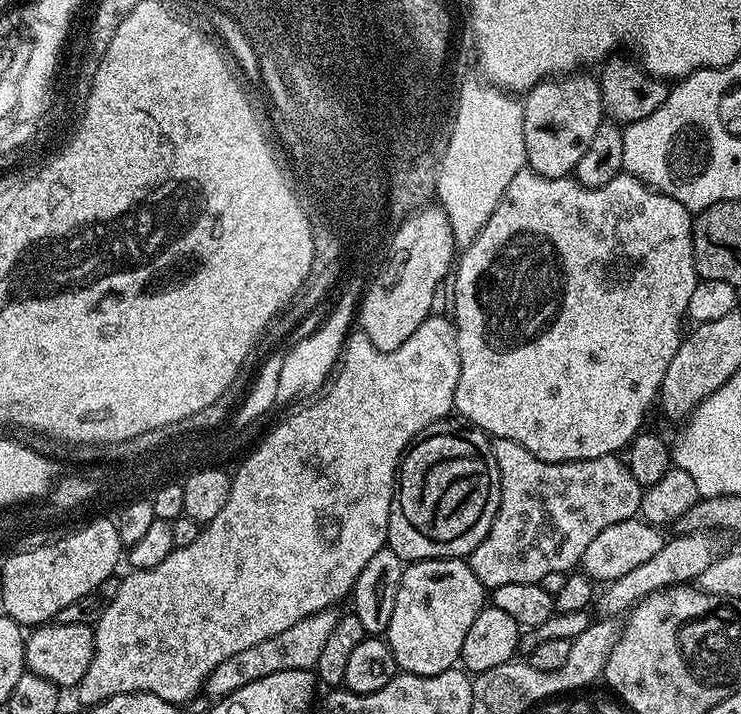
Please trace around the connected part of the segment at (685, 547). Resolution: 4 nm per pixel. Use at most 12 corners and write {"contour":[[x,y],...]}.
{"contour":[[711,533],[667,539],[649,561],[609,581],[599,617],[699,579],[719,555]]}

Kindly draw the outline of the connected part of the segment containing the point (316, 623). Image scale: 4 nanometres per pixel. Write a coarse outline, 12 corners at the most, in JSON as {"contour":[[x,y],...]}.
{"contour":[[337,613],[290,630],[214,666],[203,695],[223,698],[282,670],[315,669]]}

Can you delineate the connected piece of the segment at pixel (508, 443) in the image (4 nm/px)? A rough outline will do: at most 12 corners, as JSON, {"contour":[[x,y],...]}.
{"contour":[[493,439],[485,589],[571,573],[640,511],[619,455],[551,464]]}

